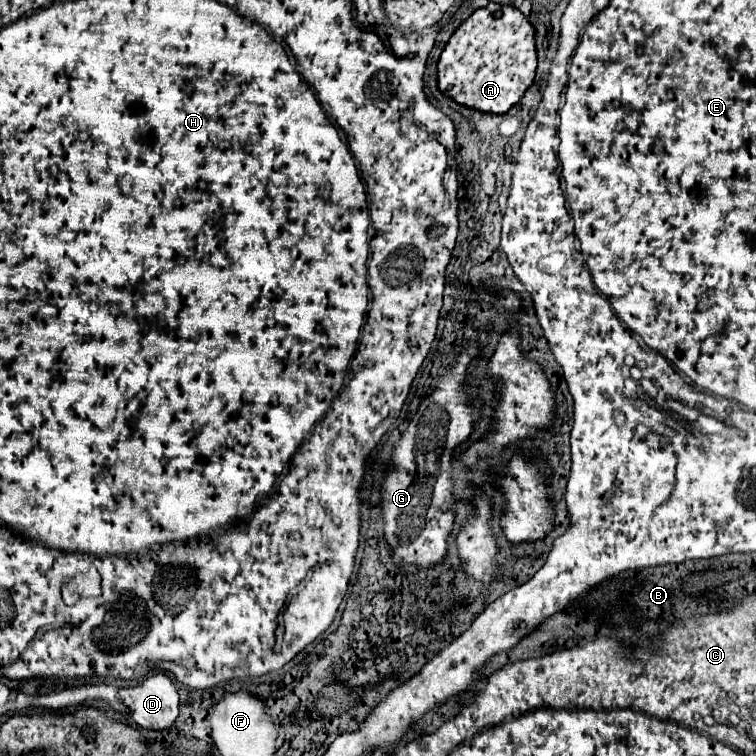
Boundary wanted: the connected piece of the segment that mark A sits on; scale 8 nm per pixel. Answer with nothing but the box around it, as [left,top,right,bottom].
[437,3,535,115]

